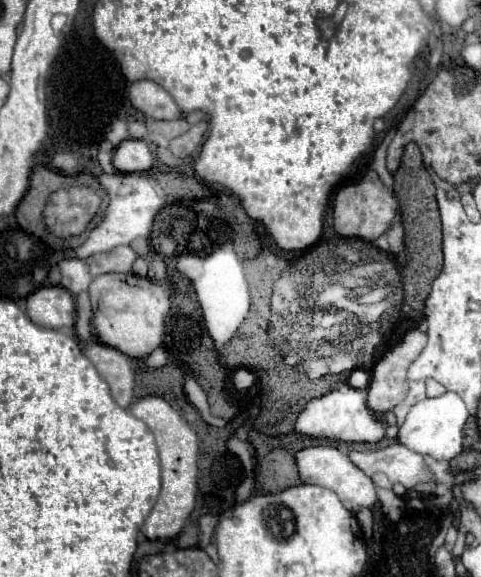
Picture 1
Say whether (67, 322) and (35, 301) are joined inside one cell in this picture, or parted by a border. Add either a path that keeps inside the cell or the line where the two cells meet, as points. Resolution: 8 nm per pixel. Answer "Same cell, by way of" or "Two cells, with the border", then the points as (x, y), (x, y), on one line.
Same cell, by way of (45, 316)

